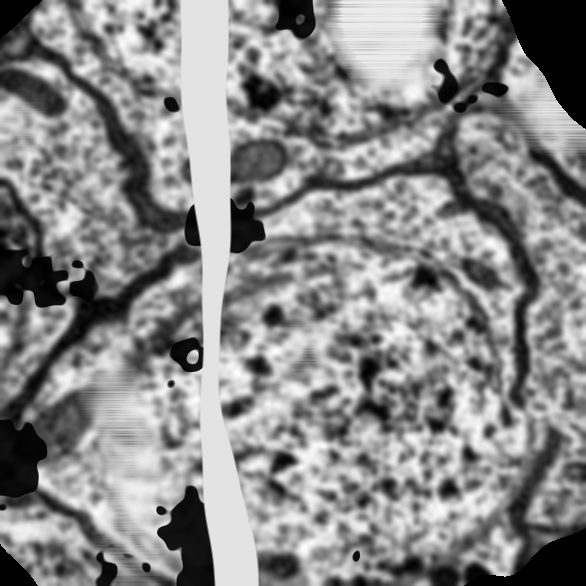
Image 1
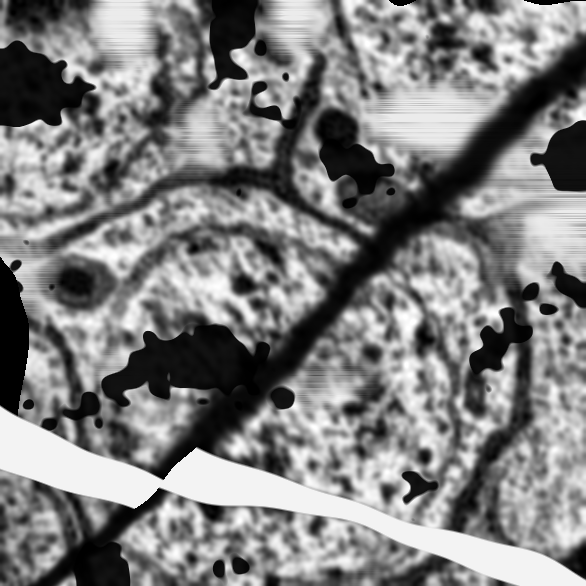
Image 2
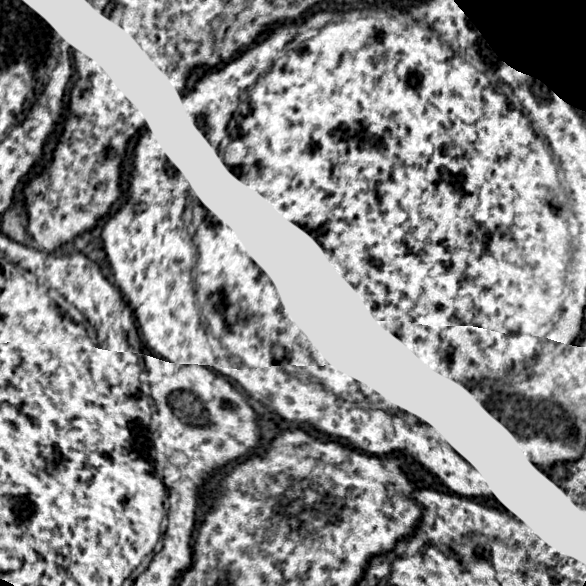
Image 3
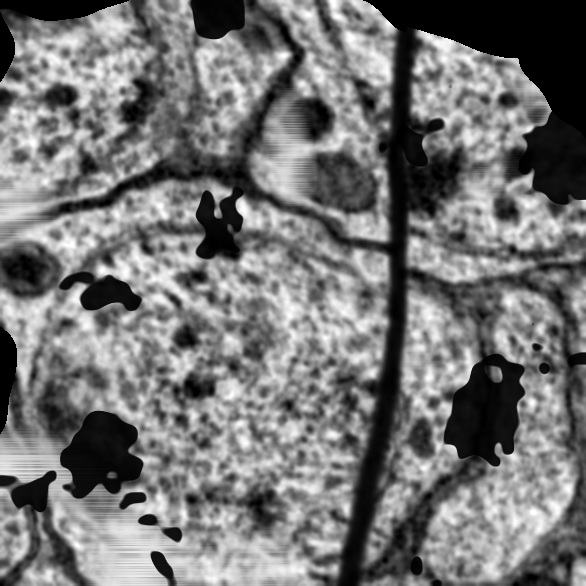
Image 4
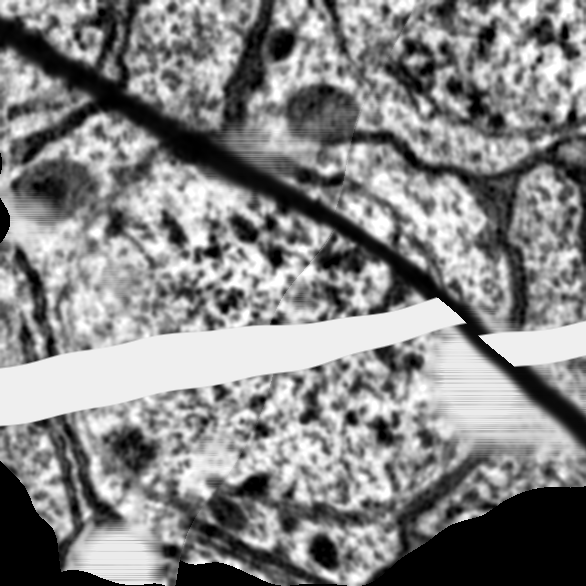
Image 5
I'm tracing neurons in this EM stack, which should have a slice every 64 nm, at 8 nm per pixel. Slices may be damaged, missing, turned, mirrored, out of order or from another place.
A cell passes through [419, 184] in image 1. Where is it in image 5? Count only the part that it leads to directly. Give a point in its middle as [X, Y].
[259, 309]

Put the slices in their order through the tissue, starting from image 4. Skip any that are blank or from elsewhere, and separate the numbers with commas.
4, 2, 5, 1, 3

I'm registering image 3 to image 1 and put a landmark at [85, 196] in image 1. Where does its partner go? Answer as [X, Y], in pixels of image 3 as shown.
[298, 492]

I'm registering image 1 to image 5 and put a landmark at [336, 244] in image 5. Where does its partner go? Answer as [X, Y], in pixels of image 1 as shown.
[370, 351]

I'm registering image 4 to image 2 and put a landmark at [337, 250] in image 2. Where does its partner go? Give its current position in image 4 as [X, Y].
[294, 238]

